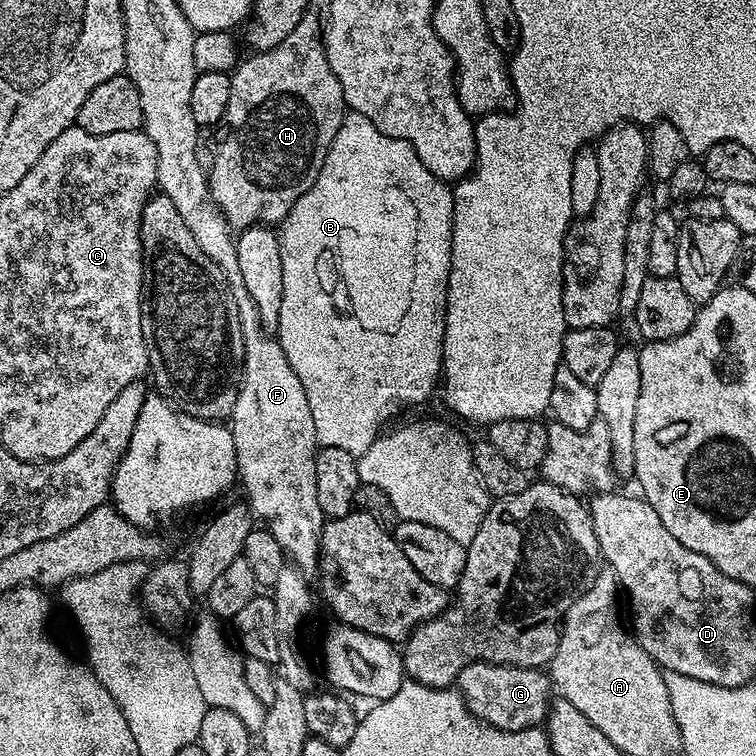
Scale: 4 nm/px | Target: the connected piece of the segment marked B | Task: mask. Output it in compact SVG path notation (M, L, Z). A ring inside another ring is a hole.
M349 111L344 117L342 126L338 130L338 134L332 140L330 150L324 159L322 170L318 174L318 178L314 182L314 186L310 186L310 190L306 190L306 194L302 194L302 198L298 198L298 202L294 202L294 206L289 210L288 217L282 221L282 229L279 233L280 253L282 254L282 306L280 307L280 327L278 329L278 339L282 350L286 354L288 364L294 370L294 374L298 374L298 382L302 382L302 390L306 390L306 402L310 402L310 414L314 414L314 430L316 431L317 441L326 448L341 448L347 452L359 449L361 446L367 446L376 441L376 437L381 435L384 423L391 416L396 416L403 410L407 404L420 404L432 391L437 391L438 385L442 380L442 369L444 366L444 322L443 315L448 306L448 271L452 268L452 219L454 218L454 192L445 181L438 179L434 174L430 174L430 170L426 170L426 166L416 156L416 152L407 144L405 140L399 140L393 136L382 134L382 130L378 130L378 126L374 126L374 122L370 122L362 114Z

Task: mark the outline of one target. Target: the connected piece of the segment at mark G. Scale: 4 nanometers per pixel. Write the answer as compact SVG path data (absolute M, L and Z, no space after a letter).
M479 660L462 670L458 691L463 696L472 715L503 732L517 732L523 728L534 728L547 721L550 711L548 691L554 685L547 671L539 668L516 668L513 665L490 664Z

